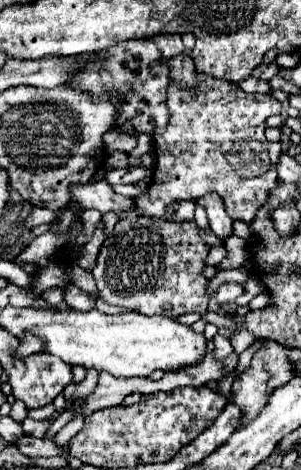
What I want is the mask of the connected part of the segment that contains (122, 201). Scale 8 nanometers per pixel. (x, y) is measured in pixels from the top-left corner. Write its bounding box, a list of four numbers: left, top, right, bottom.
[70,180,134,216]

